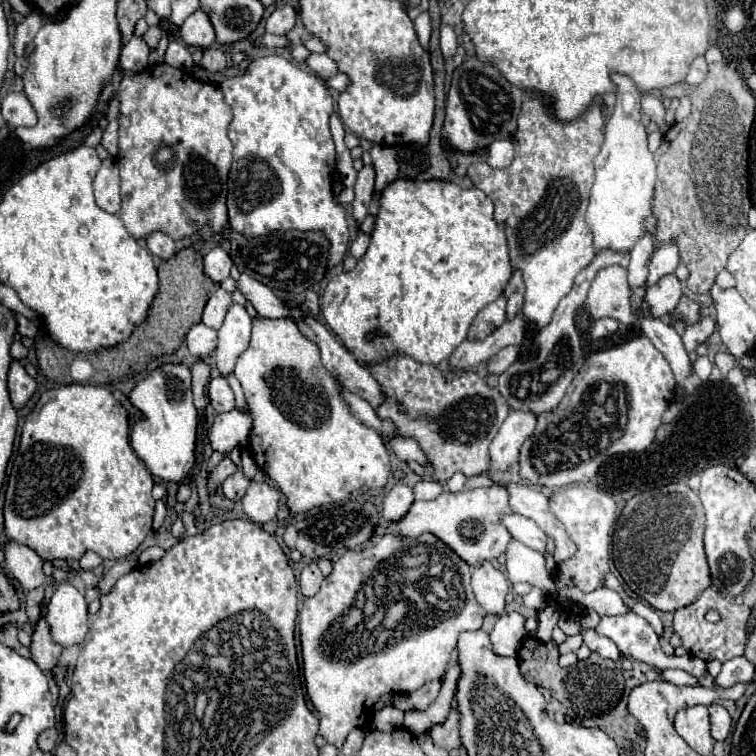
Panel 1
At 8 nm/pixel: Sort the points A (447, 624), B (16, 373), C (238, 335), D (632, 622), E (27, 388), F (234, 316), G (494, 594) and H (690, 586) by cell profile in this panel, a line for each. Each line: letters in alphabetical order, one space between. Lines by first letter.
A
B E
C F
D
G
H

